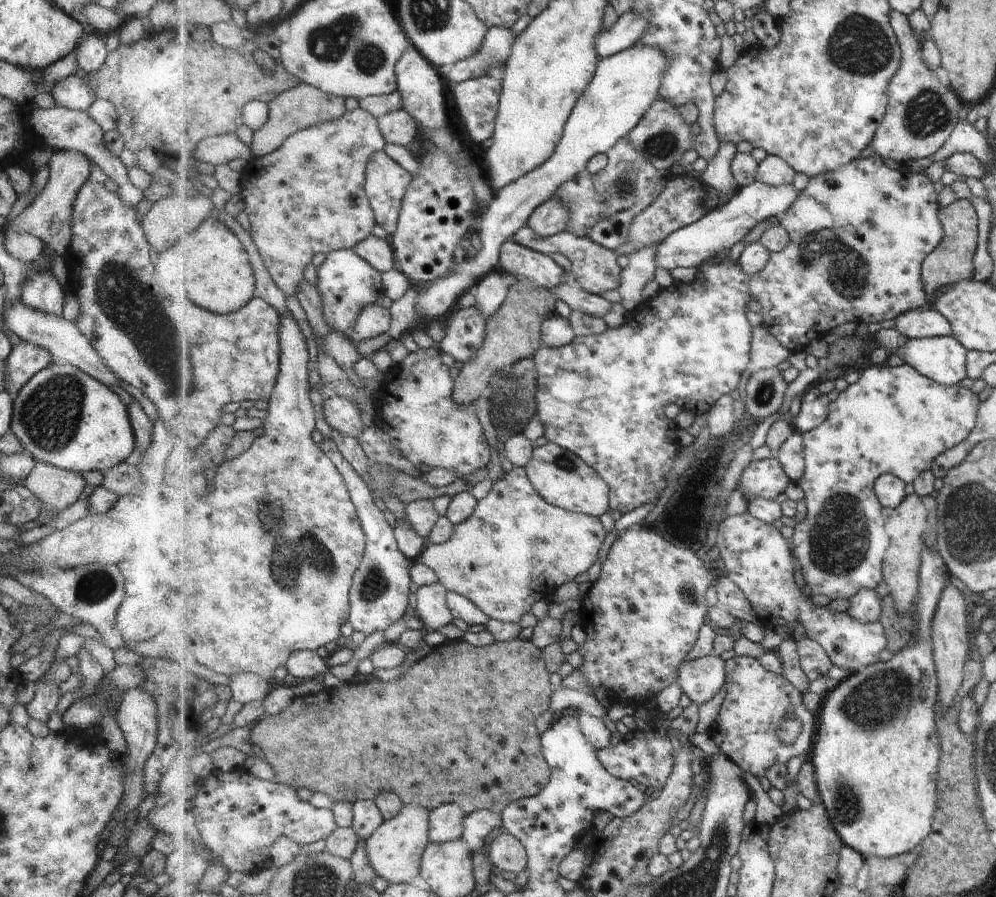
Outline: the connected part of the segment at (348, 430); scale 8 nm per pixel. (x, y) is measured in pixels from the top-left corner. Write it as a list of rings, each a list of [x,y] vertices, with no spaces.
[[[329,395],[324,400],[322,409],[324,419],[332,430],[353,438],[363,432],[365,426],[363,426],[359,410],[345,398]]]

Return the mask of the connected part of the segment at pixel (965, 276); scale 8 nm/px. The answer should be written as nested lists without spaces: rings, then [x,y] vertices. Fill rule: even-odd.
[[[956,199],[950,205],[940,207],[940,221],[945,229],[944,241],[929,254],[922,266],[924,287],[929,297],[943,286],[956,285],[972,278],[972,256],[979,240],[976,214],[969,200]]]

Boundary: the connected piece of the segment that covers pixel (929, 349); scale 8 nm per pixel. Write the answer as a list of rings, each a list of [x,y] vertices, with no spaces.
[[[954,336],[907,339],[907,342],[898,350],[890,350],[891,354],[898,353],[905,363],[920,371],[921,374],[945,386],[958,385],[963,378],[968,377],[968,351],[968,348],[963,346]]]

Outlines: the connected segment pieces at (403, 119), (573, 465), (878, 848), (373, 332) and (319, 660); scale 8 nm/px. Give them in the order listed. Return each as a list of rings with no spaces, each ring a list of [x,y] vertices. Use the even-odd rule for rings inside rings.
[[[405,110],[389,113],[381,117],[379,122],[387,143],[409,146],[413,140],[420,138],[418,122]]]
[[[548,442],[534,449],[531,462],[525,468],[533,486],[546,501],[562,509],[594,517],[610,512],[611,487],[608,482],[580,456],[557,443]]]
[[[925,548],[922,555],[922,563],[920,566],[920,593],[916,600],[918,607],[918,634],[913,638],[912,643],[903,649],[900,653],[894,655],[887,662],[879,662],[874,665],[869,665],[861,671],[853,673],[849,678],[846,678],[842,683],[838,683],[835,687],[831,687],[822,699],[819,719],[819,729],[817,740],[814,742],[810,753],[810,759],[816,768],[817,784],[820,787],[820,793],[823,803],[828,810],[829,816],[832,819],[833,826],[841,835],[845,845],[858,850],[865,859],[869,857],[891,858],[896,857],[911,851],[915,851],[921,847],[922,842],[932,834],[932,826],[936,820],[937,801],[939,793],[939,778],[940,764],[943,754],[942,738],[937,726],[936,719],[936,704],[939,695],[937,694],[938,672],[936,667],[936,658],[934,657],[934,642],[932,639],[932,624],[933,617],[936,613],[938,602],[940,601],[945,585],[949,583],[948,577],[950,570],[945,564],[943,557],[937,550],[931,551]]]
[[[369,305],[360,314],[354,332],[349,335],[353,341],[369,340],[373,336],[381,336],[391,332],[392,312],[389,308]]]
[[[297,651],[286,664],[289,681],[311,680],[329,674],[330,666],[316,651]]]

